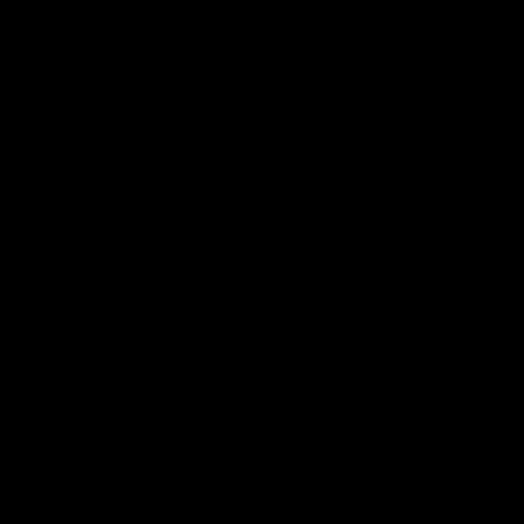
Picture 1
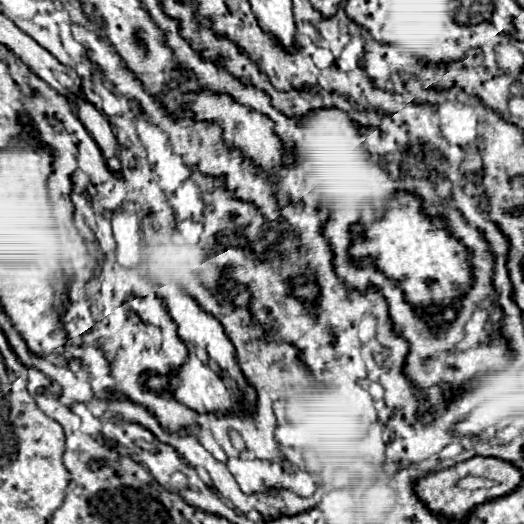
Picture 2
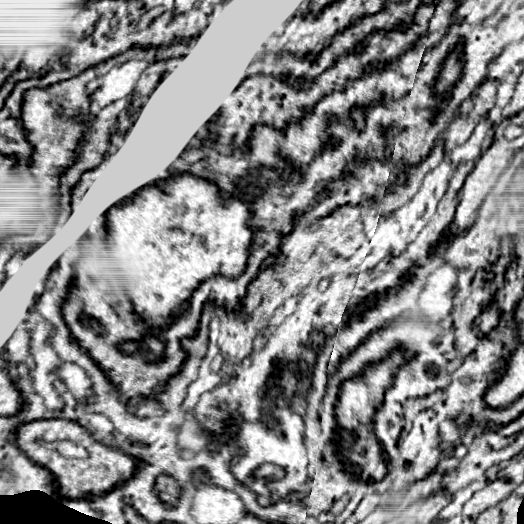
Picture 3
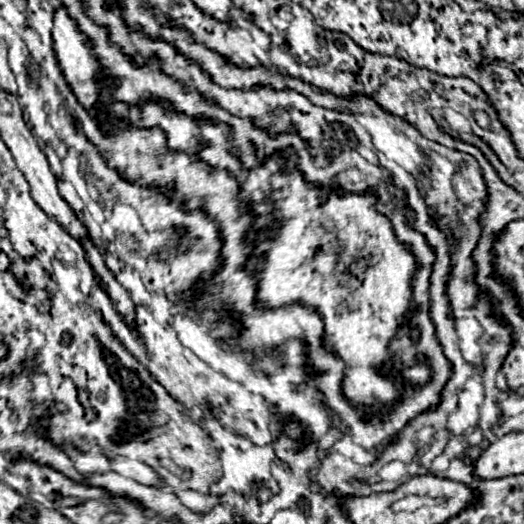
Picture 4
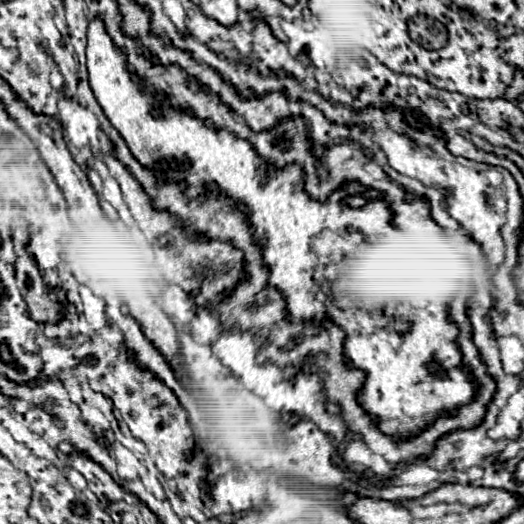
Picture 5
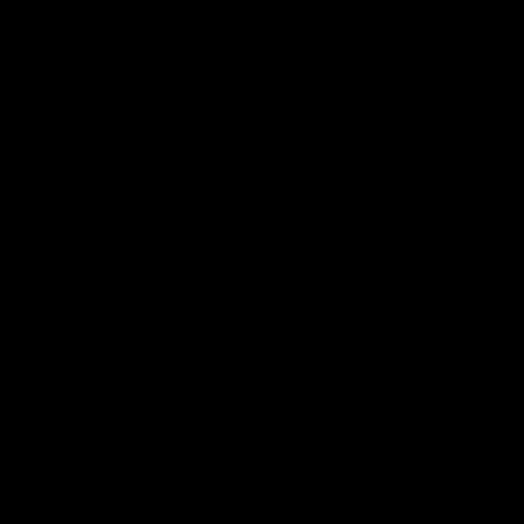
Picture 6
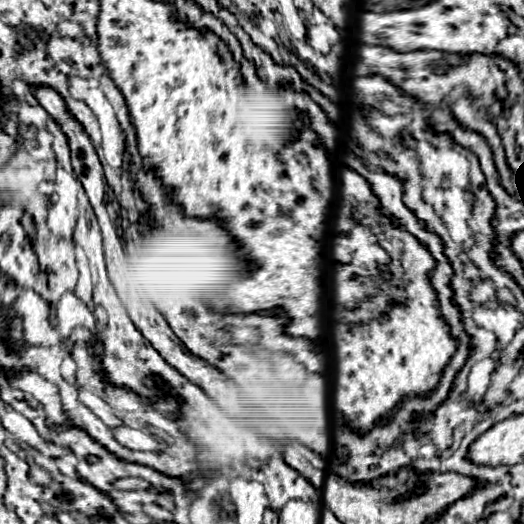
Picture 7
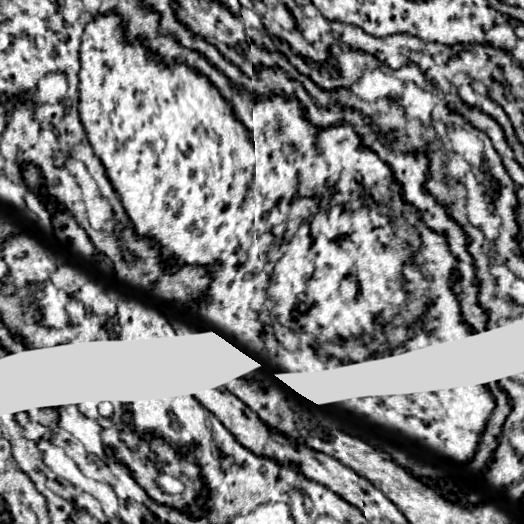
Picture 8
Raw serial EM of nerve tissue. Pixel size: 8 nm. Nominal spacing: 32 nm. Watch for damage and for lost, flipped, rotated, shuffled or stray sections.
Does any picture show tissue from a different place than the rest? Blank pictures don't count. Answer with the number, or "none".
none

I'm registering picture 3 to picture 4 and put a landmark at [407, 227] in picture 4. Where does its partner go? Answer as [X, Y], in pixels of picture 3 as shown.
[95, 163]

